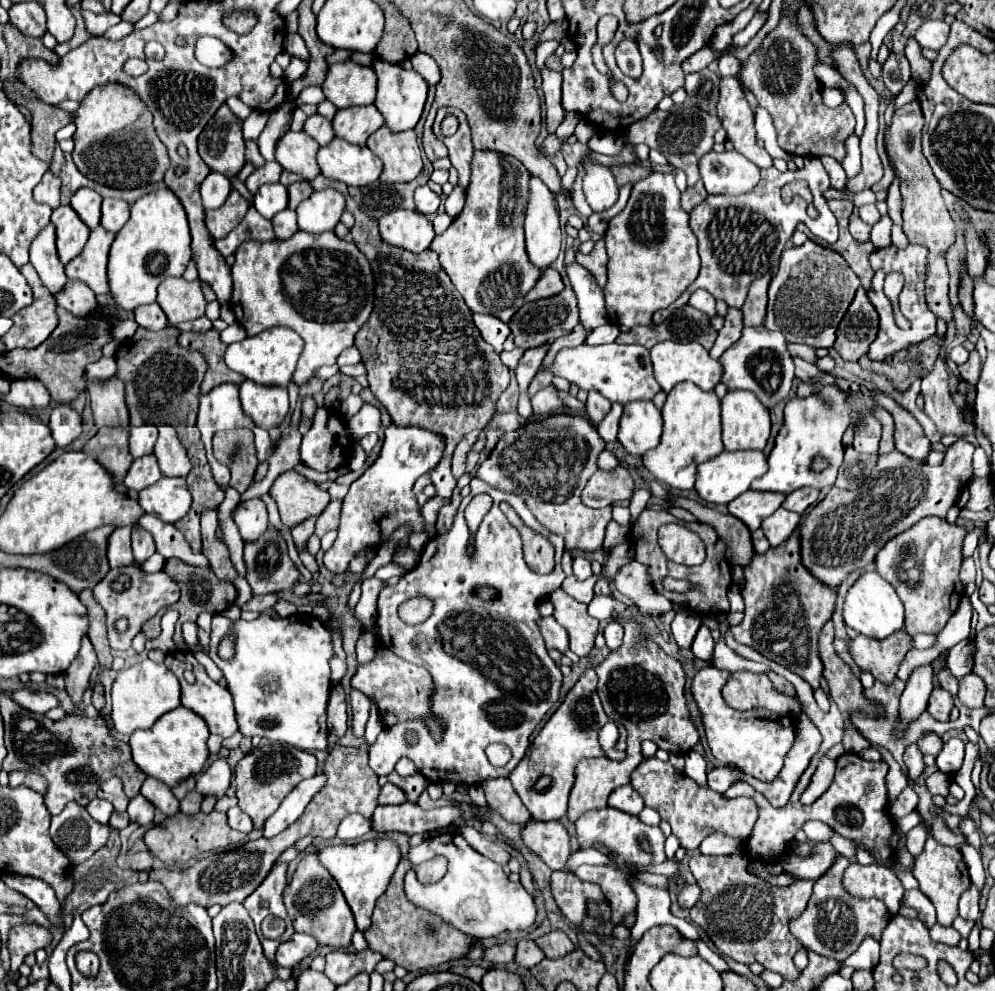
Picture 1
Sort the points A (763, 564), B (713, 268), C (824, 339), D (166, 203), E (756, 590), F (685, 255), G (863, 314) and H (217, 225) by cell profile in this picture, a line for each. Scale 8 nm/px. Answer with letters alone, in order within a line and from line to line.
A E
B
C
D
F
G
H

